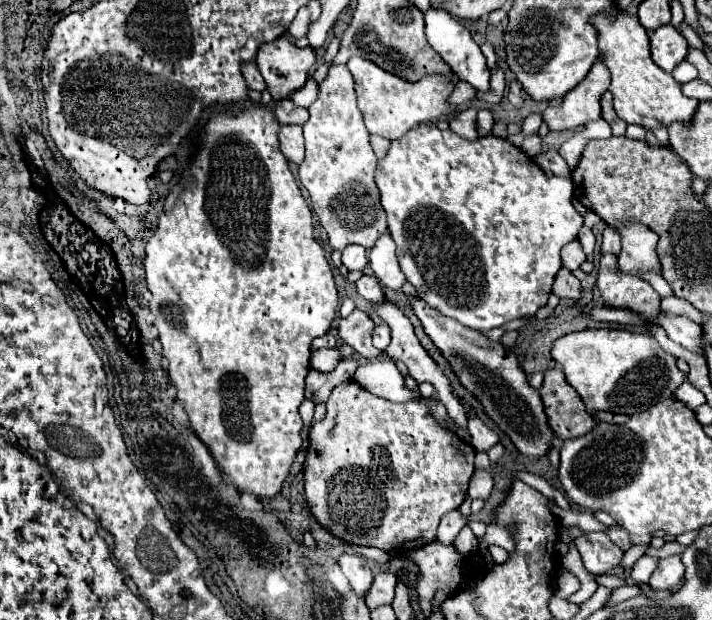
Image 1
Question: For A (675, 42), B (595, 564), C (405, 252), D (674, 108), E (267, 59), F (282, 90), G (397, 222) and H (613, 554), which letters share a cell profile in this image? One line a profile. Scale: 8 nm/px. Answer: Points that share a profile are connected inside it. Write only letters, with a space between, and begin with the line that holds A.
A
B H
C G
D
E F

